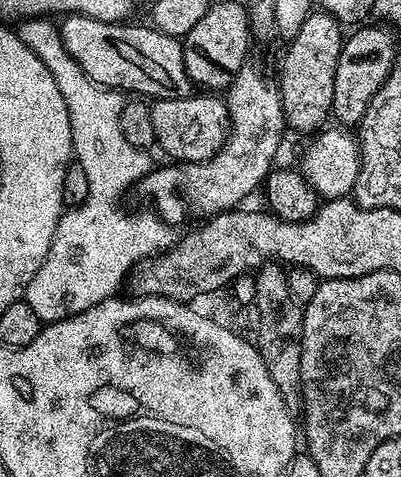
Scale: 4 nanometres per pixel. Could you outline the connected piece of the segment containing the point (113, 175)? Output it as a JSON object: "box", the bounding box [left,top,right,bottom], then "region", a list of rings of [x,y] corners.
{"box":[17,20,176,324],"region":[[[26,20],[21,23],[22,30],[17,31],[20,40],[44,60],[44,64],[56,80],[64,102],[68,104],[68,118],[72,124],[72,144],[74,145],[74,158],[80,168],[84,168],[88,176],[88,200],[79,206],[71,206],[62,215],[56,224],[56,236],[52,236],[52,248],[48,248],[48,256],[44,264],[40,264],[40,272],[32,276],[28,284],[24,300],[32,304],[32,312],[40,316],[43,324],[59,322],[65,318],[76,316],[104,300],[115,297],[118,290],[130,277],[137,262],[152,258],[163,250],[170,249],[176,241],[175,227],[171,226],[157,213],[142,210],[139,214],[126,214],[122,207],[122,197],[129,186],[134,186],[150,170],[149,153],[136,148],[124,140],[124,132],[120,132],[120,112],[122,111],[123,95],[116,89],[99,86],[82,71],[76,62],[65,50],[59,34],[59,27],[50,20]]]}

